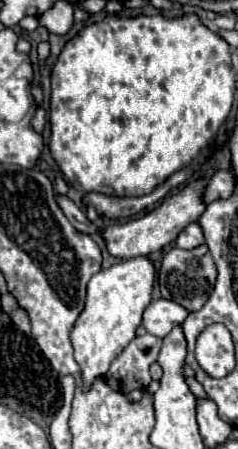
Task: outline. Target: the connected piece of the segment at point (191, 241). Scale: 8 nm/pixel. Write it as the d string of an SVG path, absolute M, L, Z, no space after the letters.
M189 223L177 237L177 247L181 247L181 249L193 249L203 243L205 243L205 237L203 237L199 223Z

